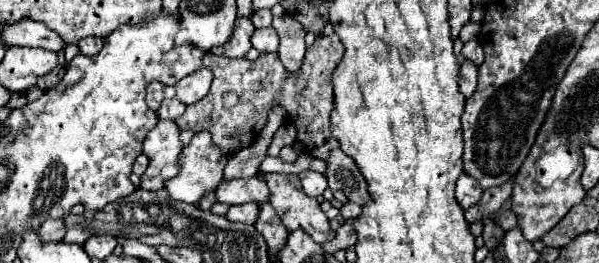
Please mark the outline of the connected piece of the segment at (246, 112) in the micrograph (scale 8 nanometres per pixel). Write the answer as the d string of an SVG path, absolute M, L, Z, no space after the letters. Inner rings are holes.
M318 36L312 46L308 46L304 62L300 70L290 72L282 66L277 52L261 53L256 62L242 58L226 58L216 54L204 56L204 66L214 72L214 82L200 102L188 108L184 118L178 118L178 126L192 128L194 132L208 130L216 140L216 146L222 154L230 156L230 152L238 152L246 146L252 146L268 122L268 112L272 106L282 106L290 120L296 126L298 142L306 144L306 152L314 154L314 158L324 160L330 148L338 148L330 134L330 112L334 108L334 92L332 92L332 72L342 60L342 42L332 36Z

